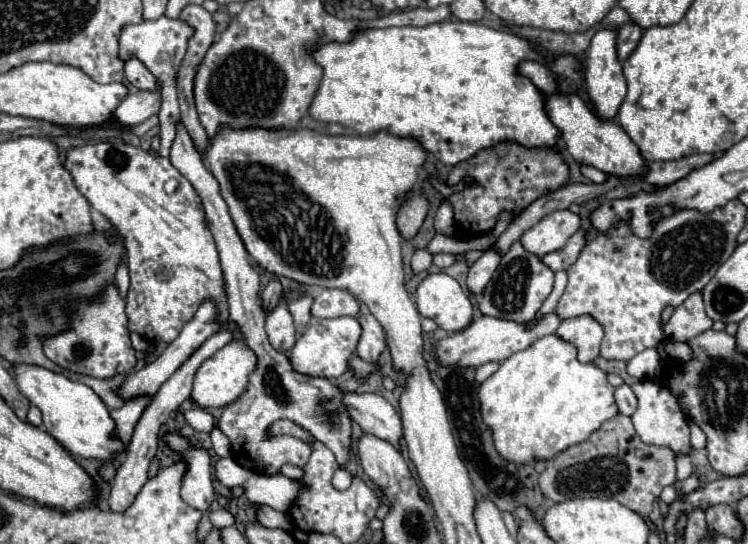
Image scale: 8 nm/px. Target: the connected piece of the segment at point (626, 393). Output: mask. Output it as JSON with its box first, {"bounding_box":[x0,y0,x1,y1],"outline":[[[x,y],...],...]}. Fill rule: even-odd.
{"bounding_box":[616,384,638,416],"outline":[[[622,384],[620,388],[616,388],[616,404],[618,404],[618,410],[620,410],[620,414],[624,414],[624,416],[632,416],[634,412],[636,412],[636,408],[638,408],[638,400],[636,400],[636,396],[634,396],[634,392],[632,392],[632,388],[630,386],[626,386],[626,384]]]}

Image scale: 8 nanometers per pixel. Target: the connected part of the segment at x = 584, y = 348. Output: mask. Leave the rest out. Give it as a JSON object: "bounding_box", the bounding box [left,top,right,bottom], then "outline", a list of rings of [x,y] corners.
{"bounding_box":[556,316,604,364],"outline":[[[578,316],[572,320],[562,320],[556,330],[556,336],[574,344],[578,350],[578,360],[590,364],[598,358],[604,332],[600,324],[596,324],[596,320],[592,320],[590,316]]]}

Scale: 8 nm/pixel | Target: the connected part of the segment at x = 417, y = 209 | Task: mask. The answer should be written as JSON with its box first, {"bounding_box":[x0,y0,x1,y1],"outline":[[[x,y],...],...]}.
{"bounding_box":[398,192,428,238],"outline":[[[410,192],[408,200],[398,212],[398,230],[404,238],[412,238],[418,228],[422,226],[422,220],[428,212],[428,202],[420,192]]]}

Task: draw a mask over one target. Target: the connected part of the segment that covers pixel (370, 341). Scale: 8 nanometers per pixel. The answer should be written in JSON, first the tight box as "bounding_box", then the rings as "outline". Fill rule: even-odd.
{"bounding_box":[356,312,386,362],"outline":[[[362,312],[358,318],[360,326],[362,326],[362,336],[358,340],[356,346],[356,354],[368,362],[378,362],[380,352],[386,348],[386,336],[384,330],[380,326],[380,322],[370,314],[370,312]]]}

